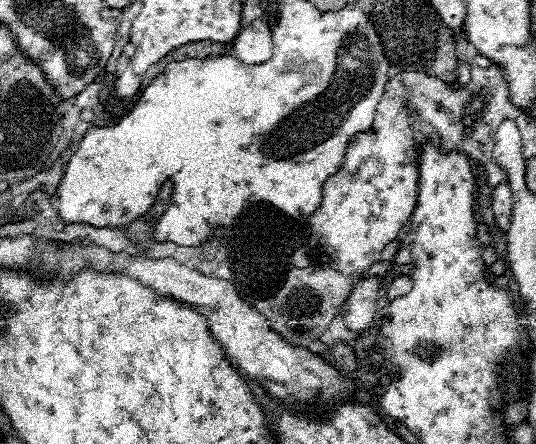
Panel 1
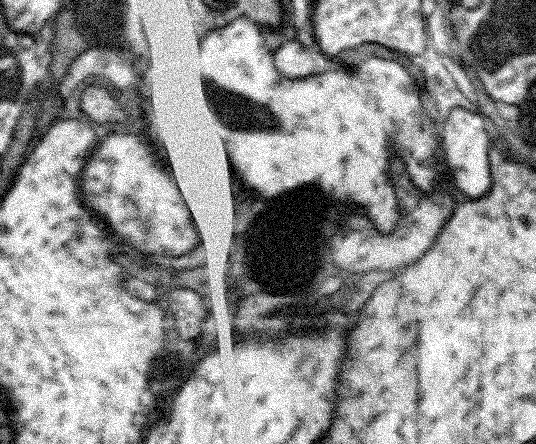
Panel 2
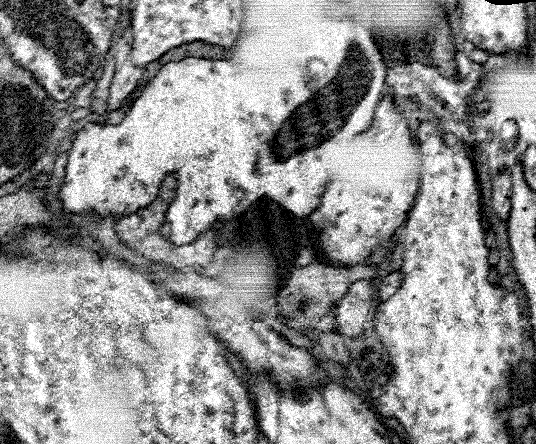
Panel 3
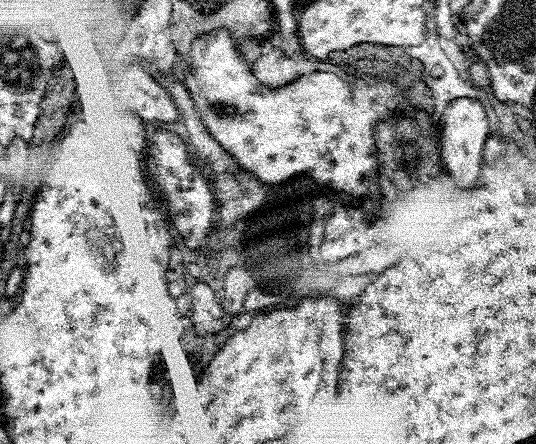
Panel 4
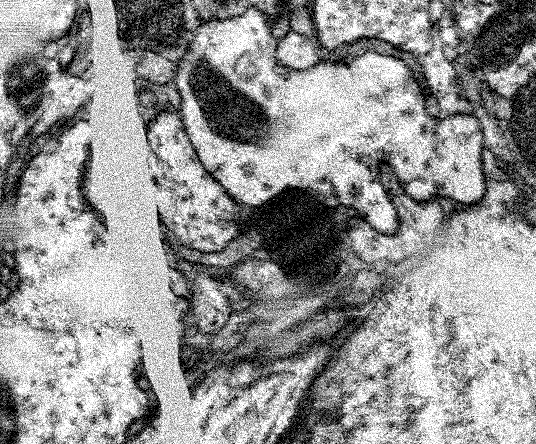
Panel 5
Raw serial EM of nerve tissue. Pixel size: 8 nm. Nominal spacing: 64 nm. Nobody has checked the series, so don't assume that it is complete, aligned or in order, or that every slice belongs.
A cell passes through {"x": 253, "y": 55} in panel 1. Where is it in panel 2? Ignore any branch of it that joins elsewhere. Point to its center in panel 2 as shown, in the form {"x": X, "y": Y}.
{"x": 292, "y": 60}

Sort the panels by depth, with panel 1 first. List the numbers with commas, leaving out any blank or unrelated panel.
1, 3, 5, 2, 4

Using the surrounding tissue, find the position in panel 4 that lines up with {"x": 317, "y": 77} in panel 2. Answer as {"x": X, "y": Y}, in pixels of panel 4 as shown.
{"x": 302, "y": 76}

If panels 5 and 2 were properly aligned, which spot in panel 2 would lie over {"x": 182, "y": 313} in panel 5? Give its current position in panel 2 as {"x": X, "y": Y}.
{"x": 150, "y": 320}

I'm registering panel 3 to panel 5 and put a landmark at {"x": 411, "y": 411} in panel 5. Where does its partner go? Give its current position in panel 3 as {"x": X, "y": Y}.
{"x": 154, "y": 418}

